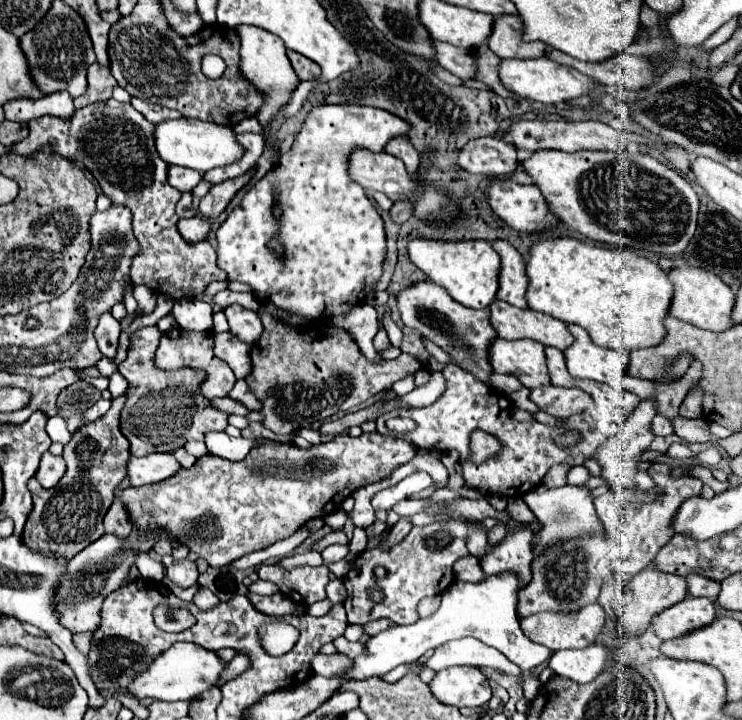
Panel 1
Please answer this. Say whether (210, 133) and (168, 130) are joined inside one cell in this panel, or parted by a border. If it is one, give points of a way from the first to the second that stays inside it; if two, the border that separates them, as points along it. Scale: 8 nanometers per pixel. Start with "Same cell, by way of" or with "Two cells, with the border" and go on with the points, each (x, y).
Same cell, by way of (189, 139)

